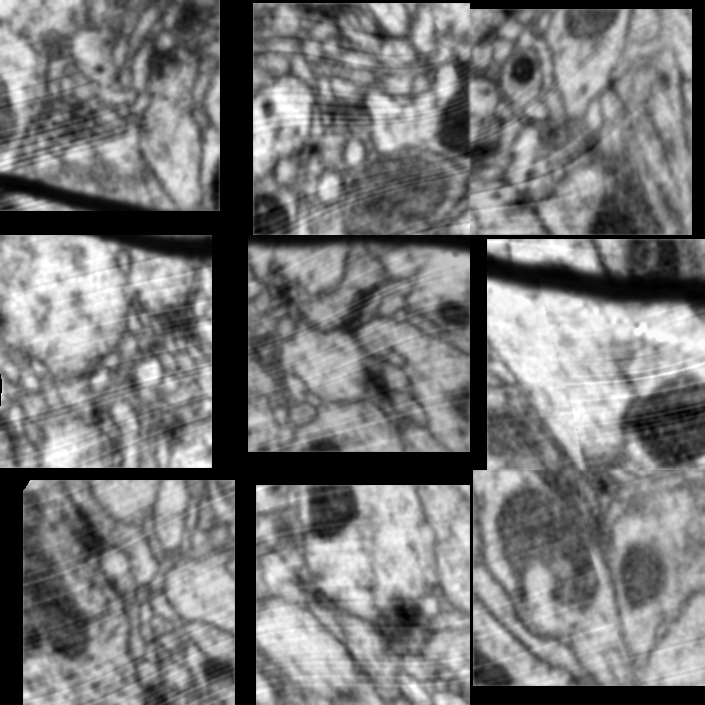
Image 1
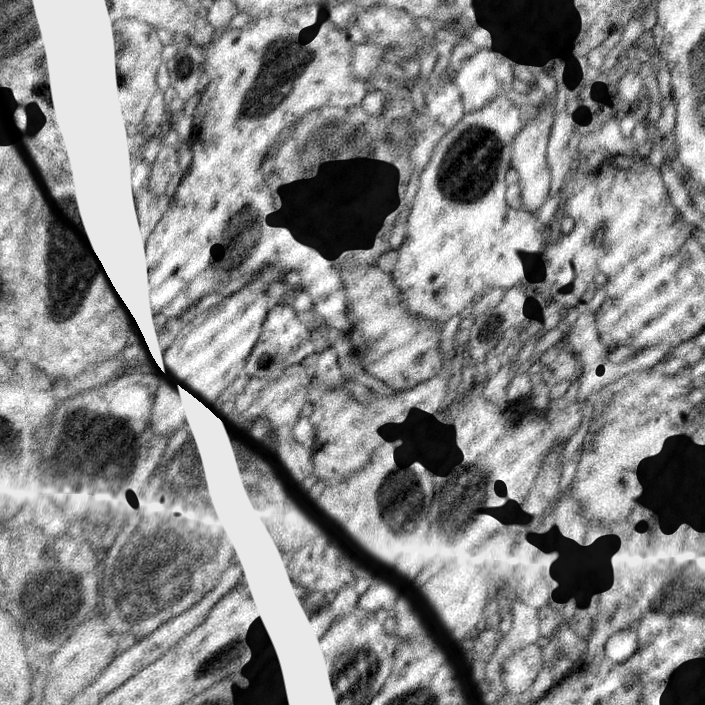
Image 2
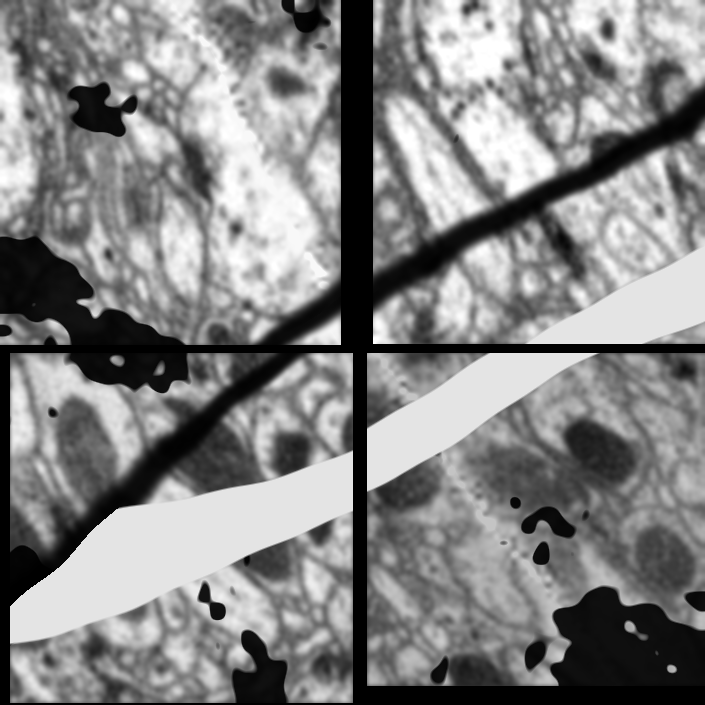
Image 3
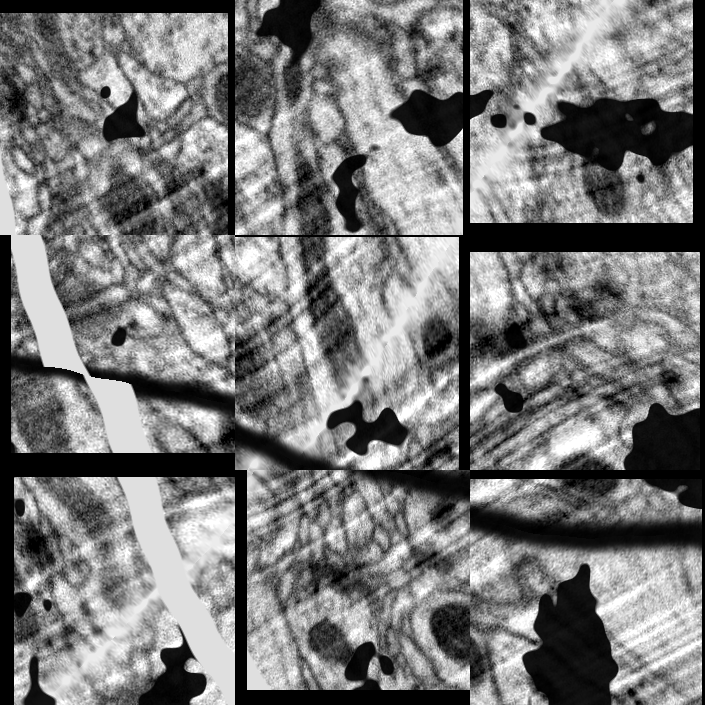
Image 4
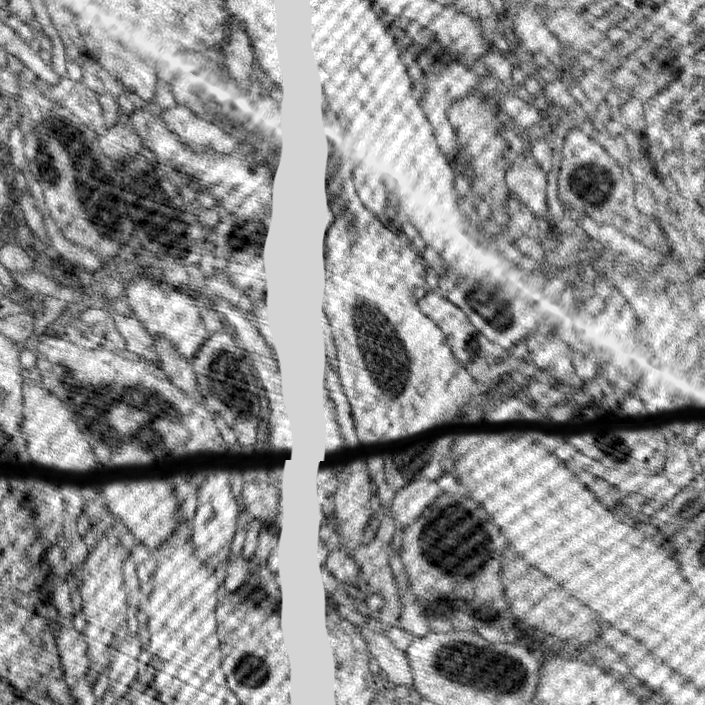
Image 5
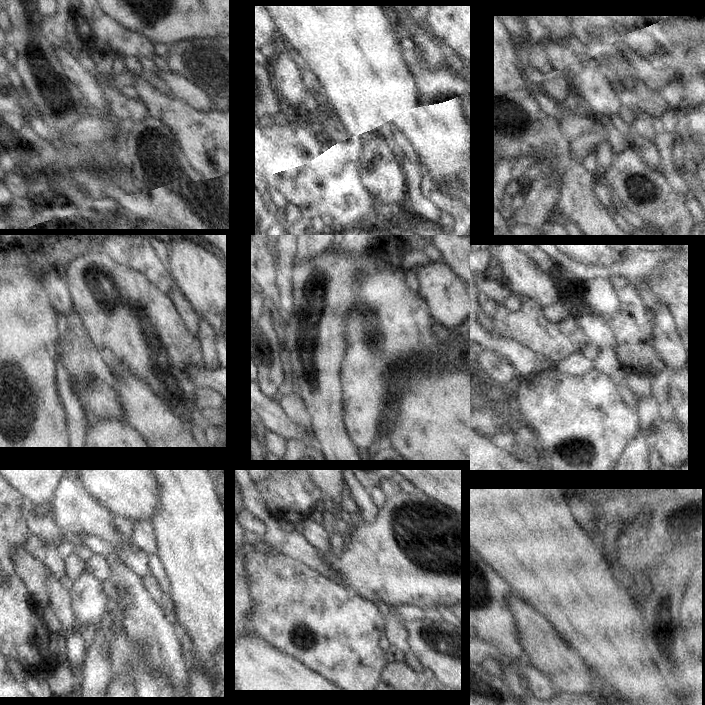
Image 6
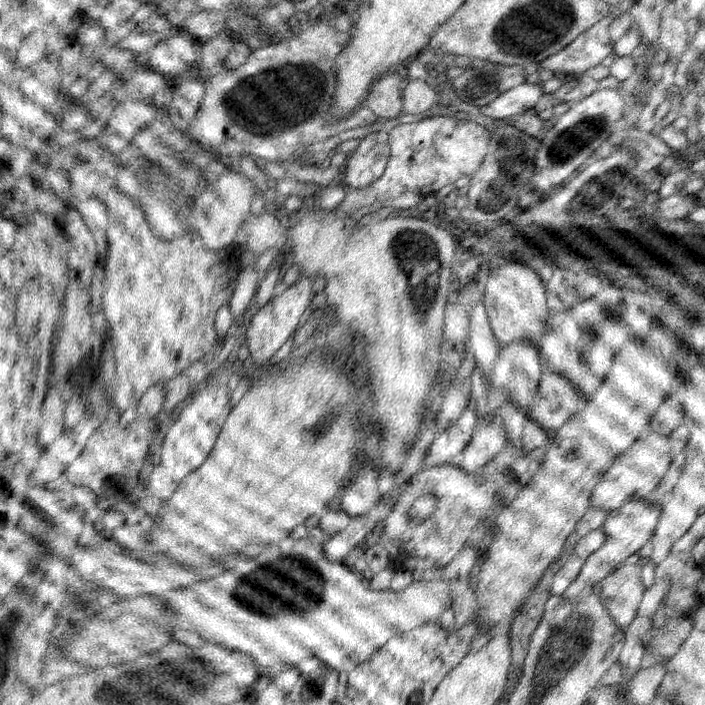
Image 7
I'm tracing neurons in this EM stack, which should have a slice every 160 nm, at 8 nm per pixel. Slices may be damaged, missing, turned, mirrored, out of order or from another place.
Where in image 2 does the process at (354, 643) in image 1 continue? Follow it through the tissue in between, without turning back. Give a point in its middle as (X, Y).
(497, 449)

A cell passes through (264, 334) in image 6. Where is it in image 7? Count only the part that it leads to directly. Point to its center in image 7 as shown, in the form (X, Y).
(445, 447)

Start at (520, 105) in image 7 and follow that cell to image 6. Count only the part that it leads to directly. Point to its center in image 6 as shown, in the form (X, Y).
(180, 88)

